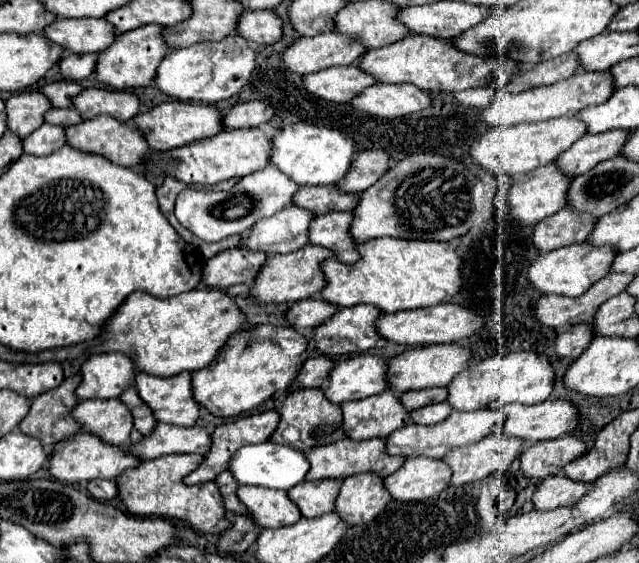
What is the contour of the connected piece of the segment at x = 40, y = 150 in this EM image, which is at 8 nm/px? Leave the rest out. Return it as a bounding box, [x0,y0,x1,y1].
[22,123,64,157]

